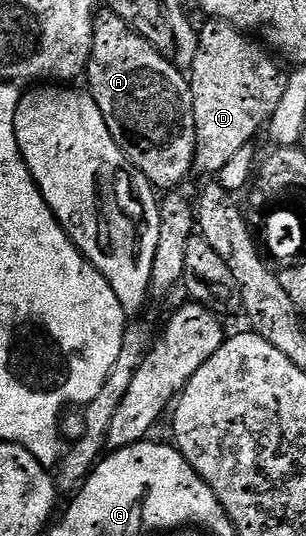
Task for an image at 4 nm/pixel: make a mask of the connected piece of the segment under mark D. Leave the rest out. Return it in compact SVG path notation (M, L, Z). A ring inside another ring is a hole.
M224 20L206 23L200 27L195 60L187 77L195 108L193 160L198 171L217 176L239 148L250 145L252 138L266 129L279 100L283 100L289 74L258 39L258 43L253 39L256 37Z

